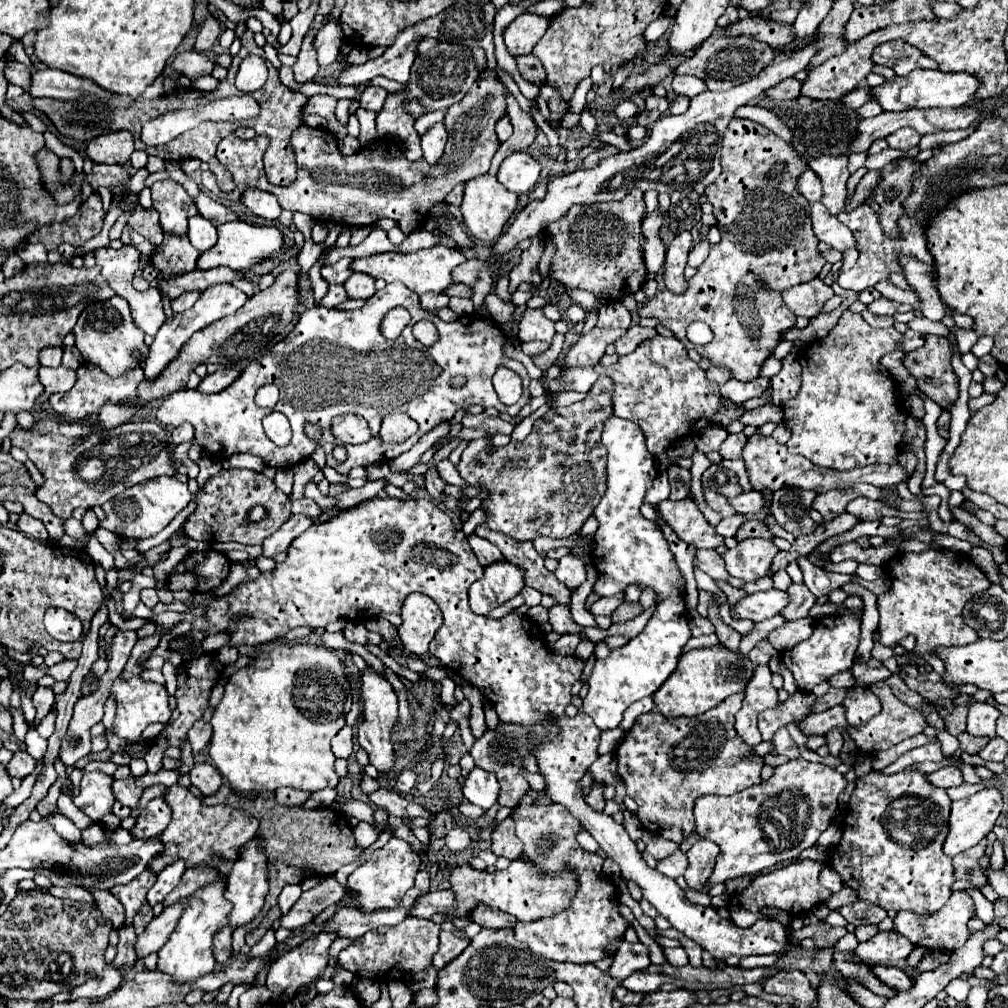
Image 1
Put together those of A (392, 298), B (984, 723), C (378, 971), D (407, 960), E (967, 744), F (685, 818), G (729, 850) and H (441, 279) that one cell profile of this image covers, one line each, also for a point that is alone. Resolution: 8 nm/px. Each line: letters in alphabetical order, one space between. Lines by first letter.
A
B
C D
E
F
G
H

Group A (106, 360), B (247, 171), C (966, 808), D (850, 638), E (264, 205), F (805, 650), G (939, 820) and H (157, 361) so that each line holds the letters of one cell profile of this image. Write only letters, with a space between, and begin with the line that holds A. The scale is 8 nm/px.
A
B
C
D F
E
G
H

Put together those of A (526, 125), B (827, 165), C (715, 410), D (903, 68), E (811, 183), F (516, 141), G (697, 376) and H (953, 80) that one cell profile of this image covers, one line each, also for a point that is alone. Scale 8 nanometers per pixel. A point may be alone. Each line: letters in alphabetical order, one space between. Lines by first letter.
A F
B
C G
D
E
H

